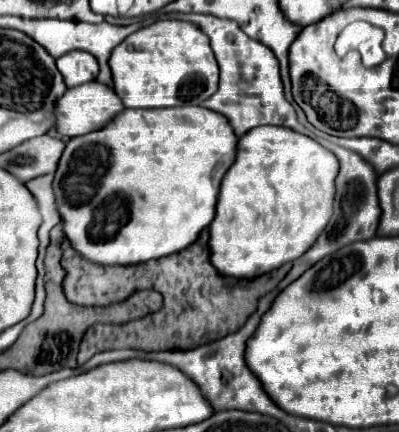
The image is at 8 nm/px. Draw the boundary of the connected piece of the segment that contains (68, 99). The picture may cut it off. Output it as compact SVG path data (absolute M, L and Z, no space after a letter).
M87 82L87 84L75 86L75 88L67 88L67 92L57 100L57 106L55 106L55 116L57 116L55 130L63 136L81 136L81 134L103 128L107 124L107 120L113 120L123 108L125 106L123 106L121 98L105 84Z

